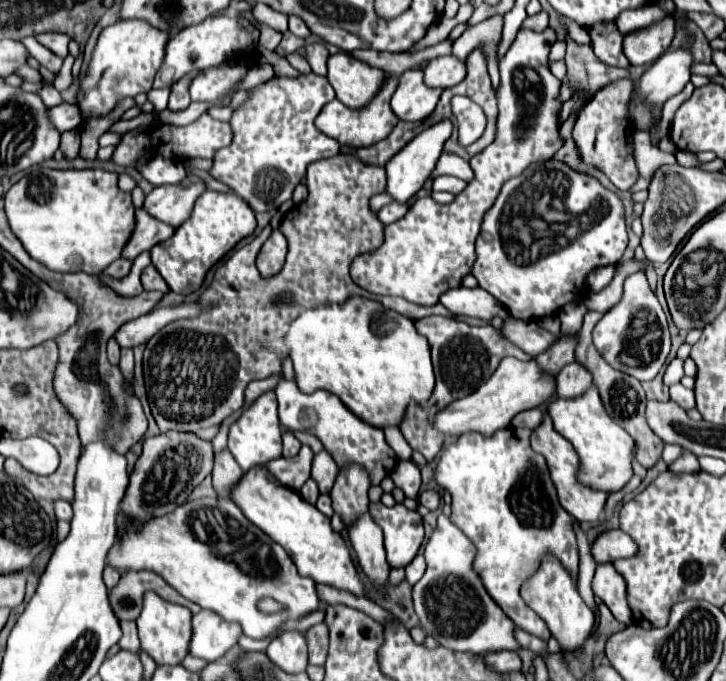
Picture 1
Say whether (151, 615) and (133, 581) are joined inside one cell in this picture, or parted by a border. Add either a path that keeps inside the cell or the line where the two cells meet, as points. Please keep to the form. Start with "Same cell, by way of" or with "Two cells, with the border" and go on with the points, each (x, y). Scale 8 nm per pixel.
Two cells, with the border (136, 621), (143, 608), (143, 597), (149, 591), (155, 592), (160, 598), (168, 602), (189, 608), (193, 615)

